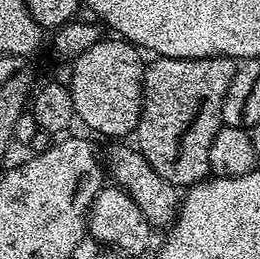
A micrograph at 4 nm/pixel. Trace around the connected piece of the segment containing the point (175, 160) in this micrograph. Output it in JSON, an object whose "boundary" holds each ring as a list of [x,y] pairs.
{"boundary":[[[159,57],[153,58],[154,62],[145,66],[142,75],[142,113],[138,117],[136,130],[136,148],[142,153],[144,159],[151,165],[152,170],[175,187],[189,187],[200,181],[207,180],[211,176],[210,164],[208,163],[208,151],[212,151],[212,139],[216,139],[216,131],[222,128],[222,108],[224,107],[224,95],[228,95],[228,87],[232,83],[232,75],[236,68],[236,61],[233,57]]]}

